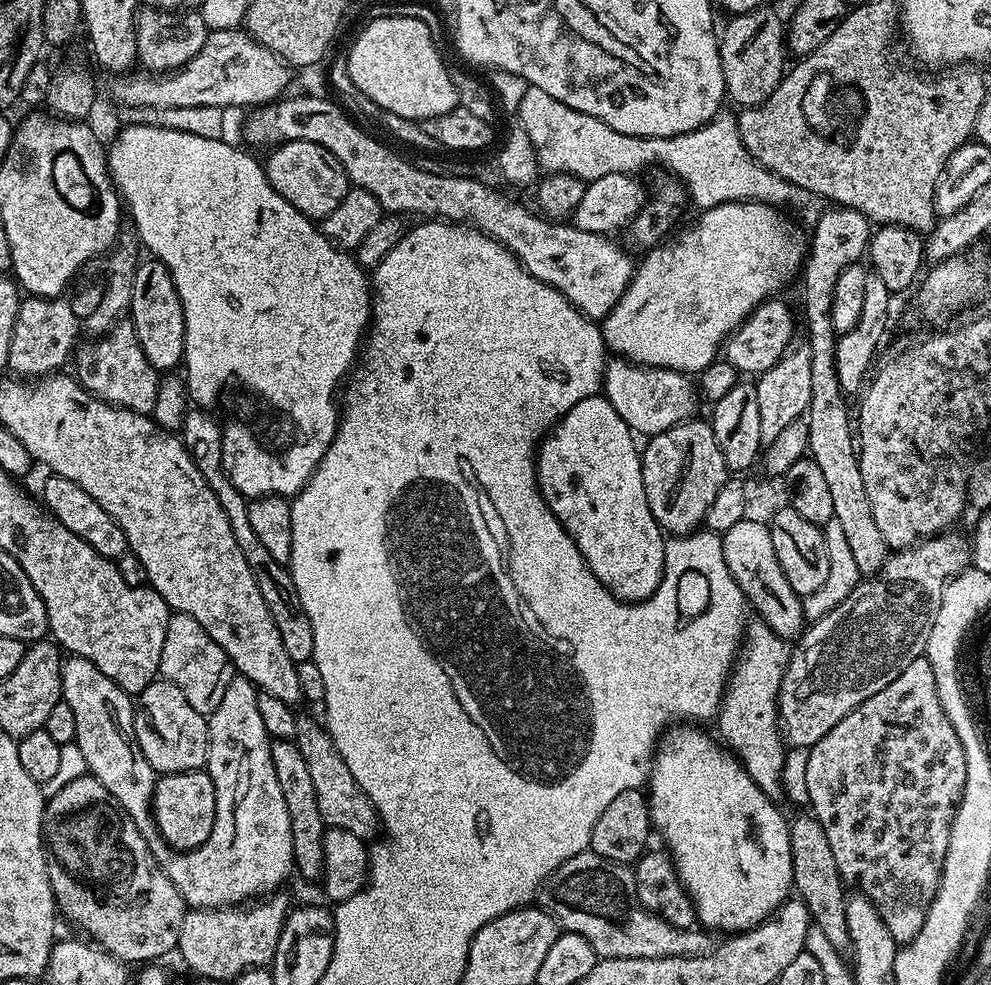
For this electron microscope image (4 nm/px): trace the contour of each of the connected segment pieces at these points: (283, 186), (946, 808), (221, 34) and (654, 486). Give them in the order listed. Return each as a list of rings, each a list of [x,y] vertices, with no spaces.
[[[285,140],[273,147],[268,160],[263,161],[264,173],[282,198],[290,202],[303,216],[309,218],[323,218],[330,214],[342,202],[342,198],[350,187],[348,176],[344,173],[344,167],[322,146],[305,140]]]
[[[927,655],[920,656],[886,690],[878,690],[866,702],[862,702],[826,738],[822,738],[808,749],[809,762],[806,765],[806,790],[808,791],[808,804],[811,815],[821,824],[825,831],[826,839],[830,842],[831,853],[837,862],[840,876],[849,885],[857,884],[859,891],[868,897],[869,902],[878,910],[878,914],[886,922],[890,934],[895,938],[897,945],[909,944],[914,937],[922,930],[926,922],[926,914],[936,897],[936,890],[940,887],[940,879],[944,870],[944,859],[946,850],[950,846],[950,834],[952,833],[952,823],[956,817],[956,810],[960,807],[960,799],[966,786],[966,754],[962,750],[962,742],[954,730],[954,726],[948,720],[948,716],[942,710],[938,698],[938,686],[934,682],[934,666],[930,666]]]
[[[227,28],[209,31],[205,45],[198,54],[175,71],[153,74],[145,70],[132,70],[117,75],[113,79],[116,81],[112,84],[112,96],[118,105],[125,108],[216,106],[244,110],[247,104],[267,106],[281,99],[289,91],[287,88],[292,75],[294,72],[289,65],[252,39],[247,31]]]
[[[693,418],[682,424],[675,424],[670,430],[651,437],[648,445],[643,445],[640,458],[642,482],[646,490],[646,502],[658,521],[661,529],[672,536],[687,536],[699,529],[704,522],[706,510],[710,510],[710,502],[714,502],[714,494],[730,479],[726,462],[722,458],[722,450],[718,450],[718,442],[714,438],[714,430],[707,419]]]

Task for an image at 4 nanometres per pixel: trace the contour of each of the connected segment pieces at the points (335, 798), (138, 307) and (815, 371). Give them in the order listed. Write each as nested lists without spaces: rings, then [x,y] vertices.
[[[301,715],[296,722],[294,743],[298,750],[302,750],[302,759],[306,762],[312,785],[314,798],[318,798],[318,810],[322,814],[328,828],[350,830],[350,834],[361,838],[375,837],[381,827],[380,816],[370,798],[358,786],[354,774],[350,774],[350,766],[342,762],[342,754],[338,754],[338,746],[334,746],[332,735],[319,719],[311,720],[308,716]]]
[[[148,258],[145,264],[144,261],[137,263],[128,312],[134,326],[134,334],[138,334],[138,346],[142,346],[142,354],[146,354],[146,362],[155,368],[157,373],[171,373],[175,369],[172,367],[175,364],[177,367],[184,358],[186,322],[178,290],[159,260]]]
[[[828,206],[828,209],[821,214],[816,220],[816,229],[812,232],[812,240],[810,236],[810,247],[806,252],[806,259],[802,265],[802,276],[804,272],[804,316],[808,319],[808,341],[806,341],[806,347],[808,352],[811,353],[811,366],[810,366],[810,384],[812,386],[812,393],[810,394],[810,406],[806,413],[806,419],[808,421],[808,452],[810,453],[810,459],[814,462],[818,462],[818,467],[822,469],[822,474],[826,477],[826,482],[830,486],[830,499],[834,502],[834,519],[842,526],[842,531],[846,537],[846,543],[849,544],[850,550],[854,554],[854,563],[858,565],[861,577],[872,578],[879,573],[880,567],[887,562],[890,549],[886,538],[882,538],[882,530],[878,530],[878,522],[874,522],[874,513],[870,511],[870,498],[866,498],[866,486],[862,486],[862,470],[860,469],[860,457],[858,455],[858,444],[854,439],[854,424],[848,421],[848,404],[846,399],[846,393],[844,388],[838,382],[838,374],[836,373],[836,341],[838,339],[838,333],[834,330],[832,325],[831,310],[832,303],[834,302],[834,286],[838,286],[838,274],[842,274],[842,270],[849,268],[851,264],[863,261],[868,251],[868,246],[872,238],[874,231],[873,225],[862,215],[858,210],[853,208],[842,208],[839,206]]]

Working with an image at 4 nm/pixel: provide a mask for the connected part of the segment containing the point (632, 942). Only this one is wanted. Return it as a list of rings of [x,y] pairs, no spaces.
[[[590,850],[580,852],[570,858],[558,870],[554,870],[540,886],[538,893],[539,907],[550,915],[560,925],[561,929],[574,934],[582,934],[590,946],[594,946],[597,957],[605,960],[614,958],[666,958],[667,956],[703,956],[713,951],[714,943],[707,931],[691,928],[675,928],[662,918],[650,914],[641,906],[636,897],[634,874],[627,864],[610,862]]]

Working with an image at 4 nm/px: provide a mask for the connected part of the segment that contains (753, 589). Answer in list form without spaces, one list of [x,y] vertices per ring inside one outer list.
[[[745,518],[722,533],[722,554],[726,558],[726,566],[744,591],[747,603],[756,607],[759,619],[768,624],[774,634],[785,638],[799,637],[806,627],[801,597],[797,596],[790,582],[786,582],[782,566],[778,566],[778,554],[774,554],[774,538],[770,538],[769,525],[752,519]]]

